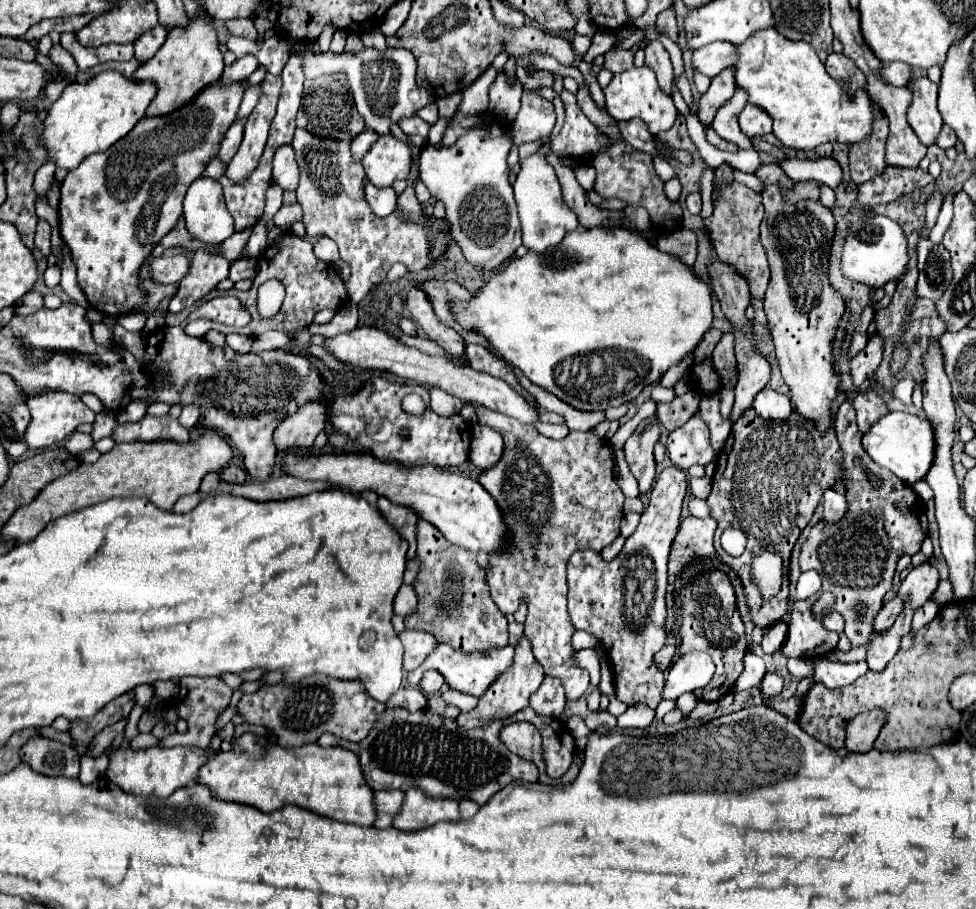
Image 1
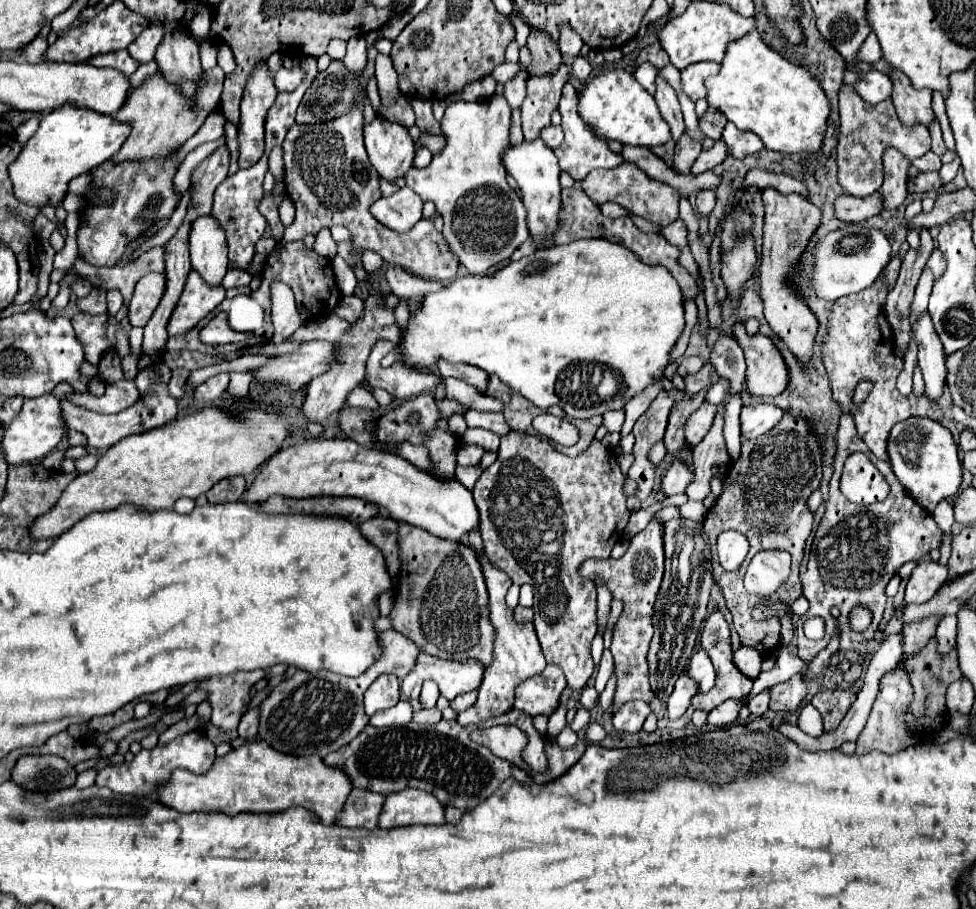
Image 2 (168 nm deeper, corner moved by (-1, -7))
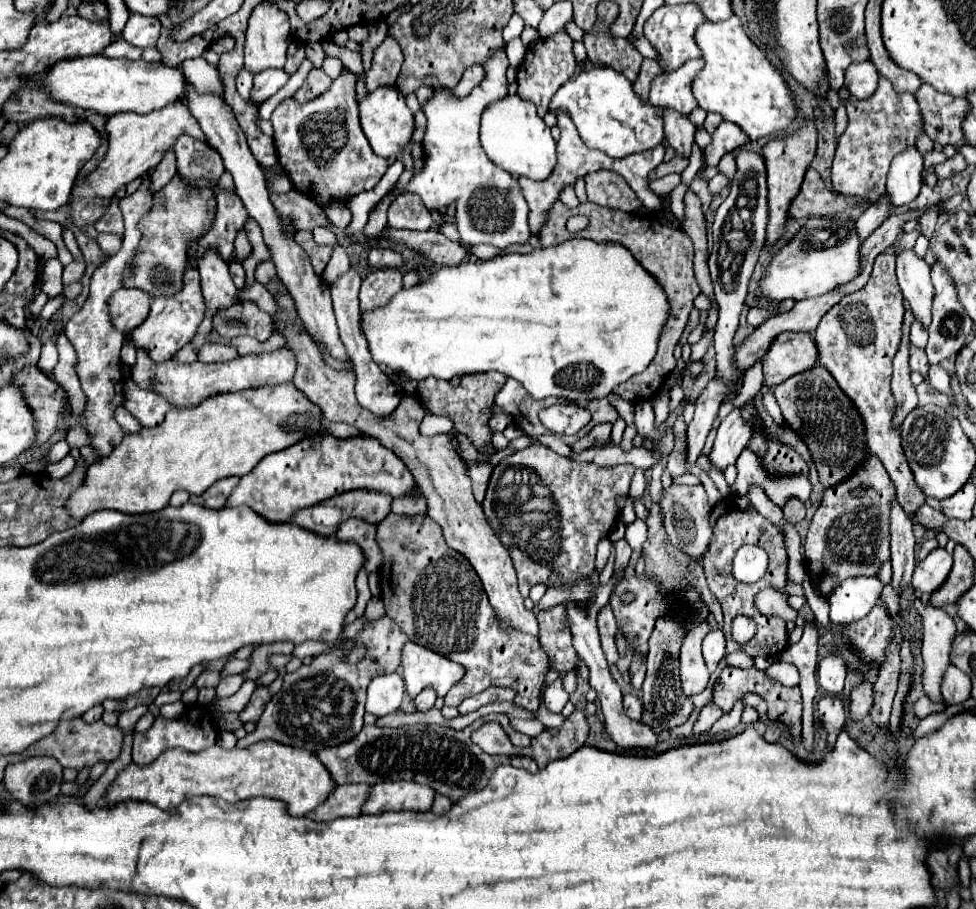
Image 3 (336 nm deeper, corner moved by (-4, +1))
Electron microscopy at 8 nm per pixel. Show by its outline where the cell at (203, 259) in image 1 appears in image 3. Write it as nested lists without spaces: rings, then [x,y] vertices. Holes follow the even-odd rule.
[[[189,267],[185,271],[181,291],[177,291],[173,295],[155,297],[151,303],[149,317],[137,329],[133,329],[129,335],[135,343],[135,347],[143,347],[153,361],[161,363],[161,361],[167,361],[169,357],[173,357],[183,345],[187,345],[193,339],[197,327],[201,325],[201,321],[205,317],[205,311],[207,311],[207,303],[205,303],[201,283],[199,283],[199,271],[195,267]]]

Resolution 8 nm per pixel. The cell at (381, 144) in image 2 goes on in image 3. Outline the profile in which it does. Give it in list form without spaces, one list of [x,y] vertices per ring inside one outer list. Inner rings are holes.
[[[379,87],[375,91],[371,91],[367,95],[367,99],[363,99],[359,103],[359,117],[361,117],[361,127],[365,137],[371,143],[371,149],[375,151],[375,155],[383,157],[383,159],[397,159],[401,155],[401,151],[413,141],[413,131],[415,131],[415,119],[411,109],[405,103],[405,97],[399,89],[395,87]]]

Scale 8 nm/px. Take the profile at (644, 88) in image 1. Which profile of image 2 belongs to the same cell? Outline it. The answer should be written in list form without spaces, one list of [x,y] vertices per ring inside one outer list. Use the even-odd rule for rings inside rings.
[[[612,67],[592,77],[578,95],[578,115],[602,141],[618,141],[632,147],[654,147],[670,141],[670,127],[662,119],[654,97],[634,79],[632,73]]]

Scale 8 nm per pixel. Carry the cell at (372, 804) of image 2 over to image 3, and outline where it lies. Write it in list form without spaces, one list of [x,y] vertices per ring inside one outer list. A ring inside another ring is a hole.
[[[367,783],[341,785],[329,795],[329,799],[327,799],[327,803],[323,803],[323,807],[319,807],[317,811],[311,811],[311,815],[307,815],[307,817],[315,819],[315,821],[357,817],[357,815],[361,815],[363,803],[369,799],[369,793],[371,793],[371,785],[367,785]]]

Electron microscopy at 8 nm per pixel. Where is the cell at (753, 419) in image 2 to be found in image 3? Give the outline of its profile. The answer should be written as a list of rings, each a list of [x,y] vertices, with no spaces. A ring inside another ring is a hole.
[[[735,407],[719,425],[713,449],[709,453],[709,459],[719,467],[725,469],[727,465],[735,463],[739,453],[747,447],[749,439],[753,437],[753,431],[759,427],[757,417],[743,419],[741,407]]]

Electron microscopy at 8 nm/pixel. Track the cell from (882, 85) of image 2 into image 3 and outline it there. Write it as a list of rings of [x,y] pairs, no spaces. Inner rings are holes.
[[[871,61],[851,65],[845,75],[845,87],[857,99],[867,99],[879,85],[879,71]]]

